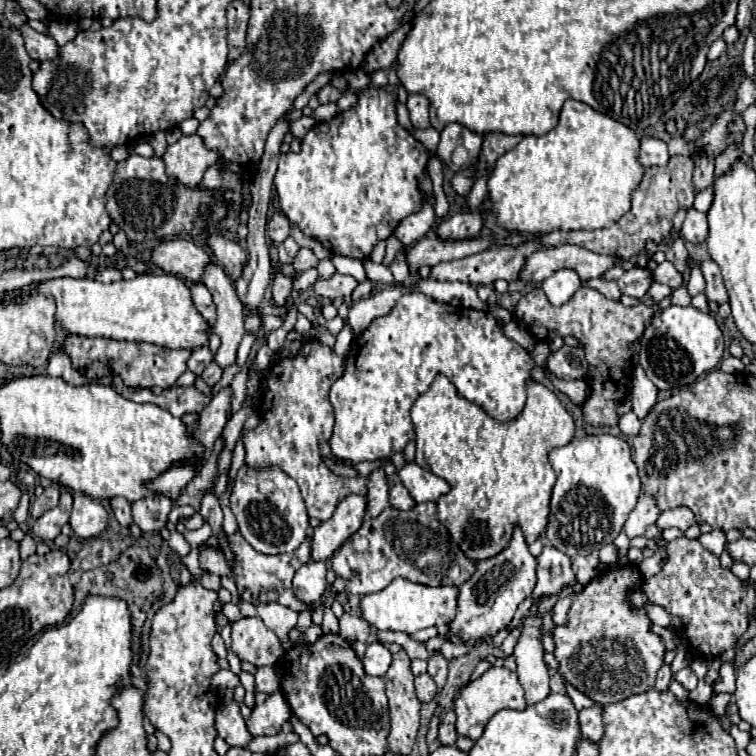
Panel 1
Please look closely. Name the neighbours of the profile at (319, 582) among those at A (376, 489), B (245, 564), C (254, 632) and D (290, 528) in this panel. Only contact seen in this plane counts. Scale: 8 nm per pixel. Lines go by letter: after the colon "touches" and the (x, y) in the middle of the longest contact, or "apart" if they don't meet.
A: apart
B: touches (291, 584)
C: apart
D: apart

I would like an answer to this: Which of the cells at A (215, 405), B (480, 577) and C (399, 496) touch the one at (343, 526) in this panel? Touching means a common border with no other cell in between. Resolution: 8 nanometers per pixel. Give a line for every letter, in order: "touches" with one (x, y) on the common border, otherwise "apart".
A: apart
B: apart
C: apart

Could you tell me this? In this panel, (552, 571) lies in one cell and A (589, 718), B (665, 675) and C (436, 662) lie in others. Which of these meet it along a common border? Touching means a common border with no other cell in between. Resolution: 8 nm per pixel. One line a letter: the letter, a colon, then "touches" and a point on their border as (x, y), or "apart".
A: apart
B: apart
C: apart

